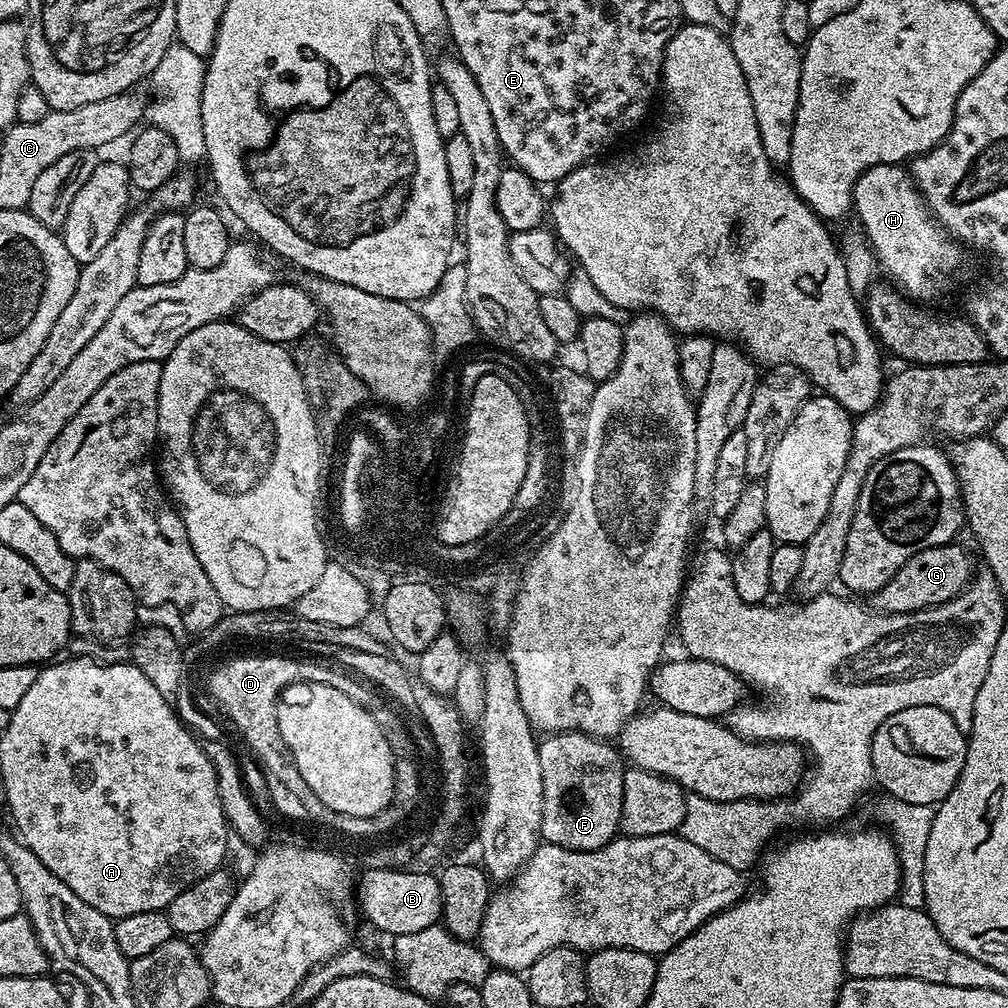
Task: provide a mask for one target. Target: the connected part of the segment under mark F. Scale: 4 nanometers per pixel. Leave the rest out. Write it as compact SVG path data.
M557 732L539 741L542 774L542 812L540 836L543 843L579 852L598 850L617 839L622 818L625 761L607 739L588 736L584 732Z

